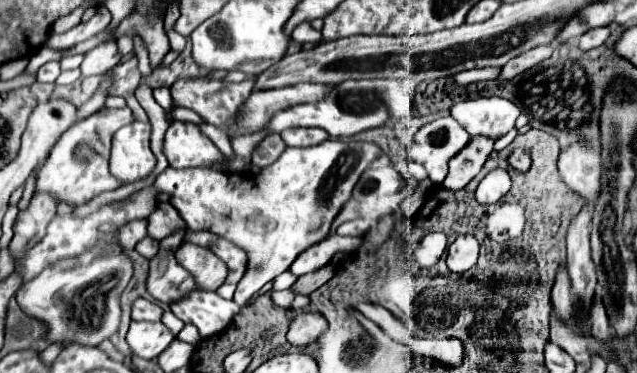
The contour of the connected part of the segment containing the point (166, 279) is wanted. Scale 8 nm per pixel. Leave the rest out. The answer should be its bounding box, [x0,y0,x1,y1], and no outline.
[149,228,197,304]

